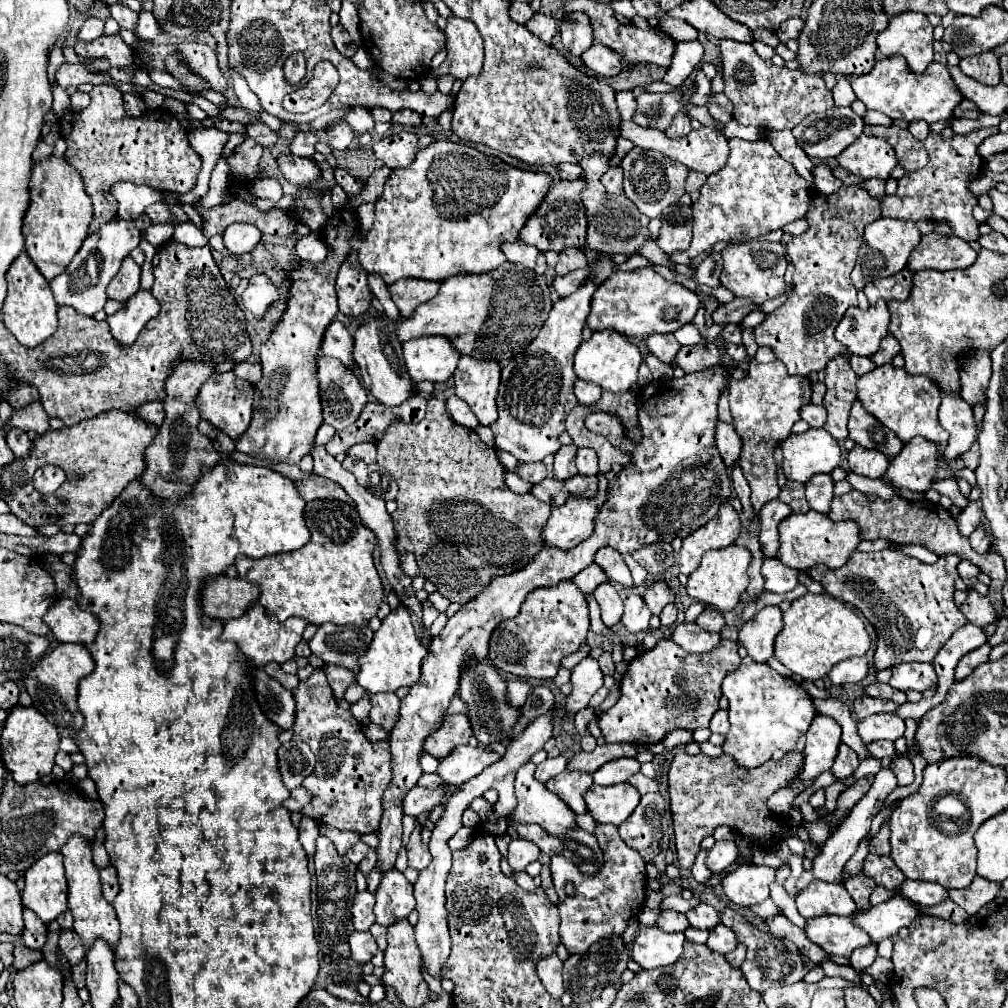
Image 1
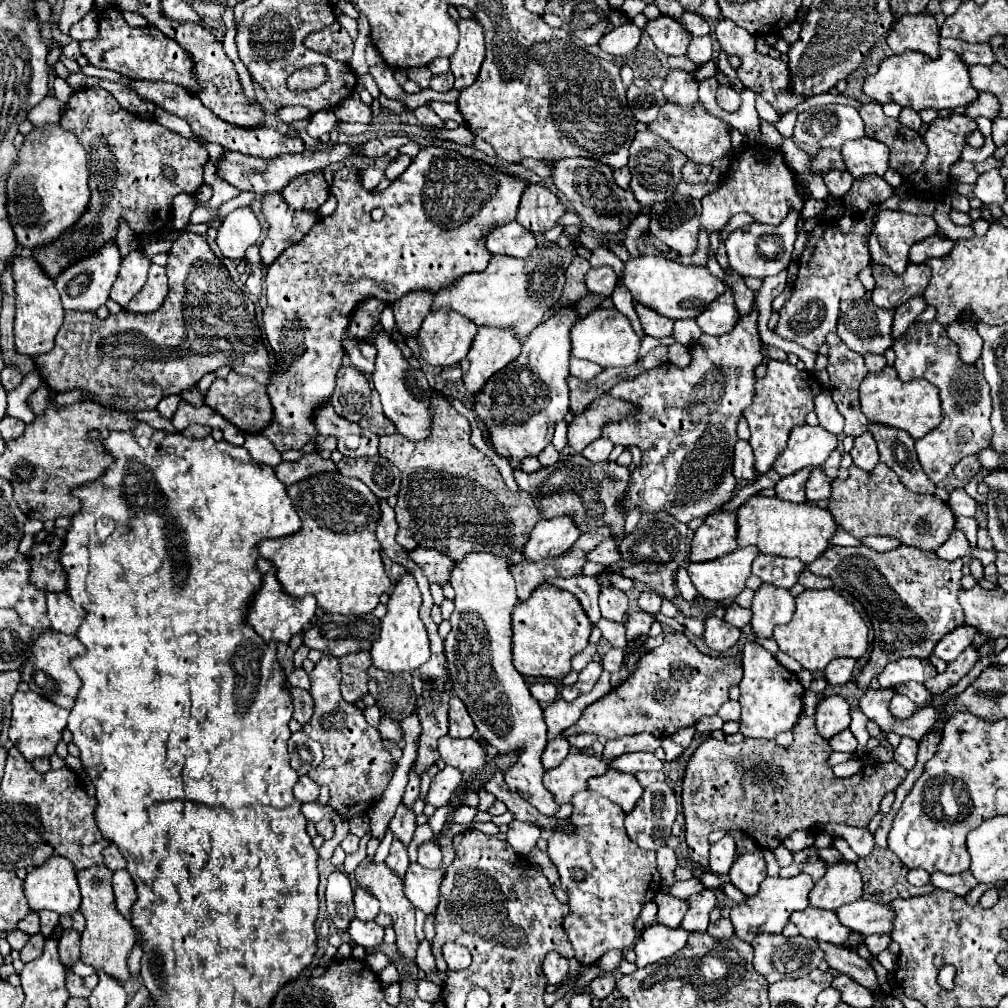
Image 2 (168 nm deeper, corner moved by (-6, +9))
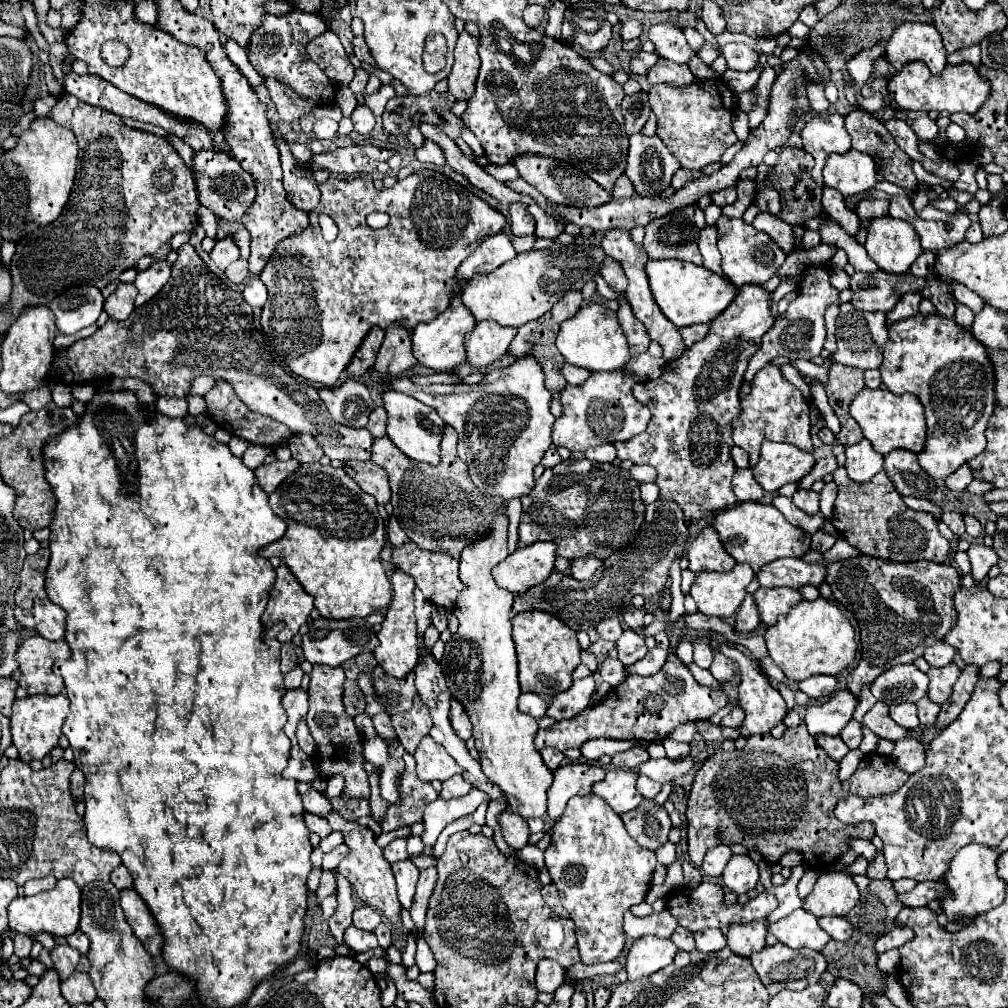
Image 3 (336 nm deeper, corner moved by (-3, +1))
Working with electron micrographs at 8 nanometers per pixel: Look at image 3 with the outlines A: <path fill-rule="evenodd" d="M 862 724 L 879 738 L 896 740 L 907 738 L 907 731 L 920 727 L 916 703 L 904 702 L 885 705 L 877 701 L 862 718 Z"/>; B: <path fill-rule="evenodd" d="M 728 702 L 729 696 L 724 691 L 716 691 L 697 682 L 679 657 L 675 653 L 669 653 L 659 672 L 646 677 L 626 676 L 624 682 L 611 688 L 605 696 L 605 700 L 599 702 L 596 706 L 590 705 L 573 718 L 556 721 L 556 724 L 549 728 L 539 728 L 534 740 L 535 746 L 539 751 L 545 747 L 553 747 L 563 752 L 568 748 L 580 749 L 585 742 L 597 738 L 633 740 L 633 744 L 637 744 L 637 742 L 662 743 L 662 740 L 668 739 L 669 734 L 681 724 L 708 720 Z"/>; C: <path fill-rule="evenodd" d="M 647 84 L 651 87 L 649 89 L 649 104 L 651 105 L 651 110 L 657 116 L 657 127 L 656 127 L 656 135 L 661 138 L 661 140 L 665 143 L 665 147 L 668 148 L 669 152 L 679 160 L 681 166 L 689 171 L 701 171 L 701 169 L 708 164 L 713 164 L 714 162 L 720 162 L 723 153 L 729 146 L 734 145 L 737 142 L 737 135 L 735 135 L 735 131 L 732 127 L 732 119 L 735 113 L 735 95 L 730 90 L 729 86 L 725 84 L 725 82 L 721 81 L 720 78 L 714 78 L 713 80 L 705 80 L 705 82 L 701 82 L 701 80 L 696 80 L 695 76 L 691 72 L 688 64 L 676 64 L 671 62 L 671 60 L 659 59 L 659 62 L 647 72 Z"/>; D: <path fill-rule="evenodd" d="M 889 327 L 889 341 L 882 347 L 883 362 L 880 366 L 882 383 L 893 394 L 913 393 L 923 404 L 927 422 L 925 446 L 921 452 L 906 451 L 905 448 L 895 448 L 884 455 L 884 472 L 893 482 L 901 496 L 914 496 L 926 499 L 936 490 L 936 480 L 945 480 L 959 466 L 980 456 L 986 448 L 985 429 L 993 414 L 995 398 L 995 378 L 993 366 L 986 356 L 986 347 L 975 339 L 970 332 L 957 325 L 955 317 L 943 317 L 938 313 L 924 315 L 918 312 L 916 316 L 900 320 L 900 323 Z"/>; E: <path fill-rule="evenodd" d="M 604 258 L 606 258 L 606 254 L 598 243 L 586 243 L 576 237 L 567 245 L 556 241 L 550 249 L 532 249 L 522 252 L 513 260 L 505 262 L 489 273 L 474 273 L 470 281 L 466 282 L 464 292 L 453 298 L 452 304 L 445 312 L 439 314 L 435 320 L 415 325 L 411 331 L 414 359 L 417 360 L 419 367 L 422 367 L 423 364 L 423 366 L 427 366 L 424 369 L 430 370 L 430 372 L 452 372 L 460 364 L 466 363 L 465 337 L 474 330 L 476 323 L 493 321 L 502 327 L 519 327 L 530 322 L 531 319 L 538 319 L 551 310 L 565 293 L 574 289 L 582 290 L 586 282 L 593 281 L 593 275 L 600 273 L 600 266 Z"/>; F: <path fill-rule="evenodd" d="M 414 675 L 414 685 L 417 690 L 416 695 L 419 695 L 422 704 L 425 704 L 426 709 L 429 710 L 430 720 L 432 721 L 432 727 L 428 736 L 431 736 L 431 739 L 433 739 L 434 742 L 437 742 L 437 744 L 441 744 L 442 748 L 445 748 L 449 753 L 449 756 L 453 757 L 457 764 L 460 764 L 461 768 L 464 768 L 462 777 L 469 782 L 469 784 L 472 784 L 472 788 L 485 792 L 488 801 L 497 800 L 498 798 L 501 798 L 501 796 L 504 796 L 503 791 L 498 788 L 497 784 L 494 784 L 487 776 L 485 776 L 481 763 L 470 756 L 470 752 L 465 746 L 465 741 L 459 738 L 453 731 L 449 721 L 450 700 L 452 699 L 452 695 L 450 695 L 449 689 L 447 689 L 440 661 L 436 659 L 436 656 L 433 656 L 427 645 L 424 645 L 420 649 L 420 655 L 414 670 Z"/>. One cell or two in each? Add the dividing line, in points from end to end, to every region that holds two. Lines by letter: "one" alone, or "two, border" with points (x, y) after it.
A: two, border (887, 706), (890, 717), (907, 730)
B: one
C: two, border (695, 81), (682, 87), (674, 87), (664, 83), (656, 83), (651, 87)
D: two, border (916, 454), (918, 465), (934, 481)
E: two, border (460, 295), (461, 302), (476, 322)
F: one

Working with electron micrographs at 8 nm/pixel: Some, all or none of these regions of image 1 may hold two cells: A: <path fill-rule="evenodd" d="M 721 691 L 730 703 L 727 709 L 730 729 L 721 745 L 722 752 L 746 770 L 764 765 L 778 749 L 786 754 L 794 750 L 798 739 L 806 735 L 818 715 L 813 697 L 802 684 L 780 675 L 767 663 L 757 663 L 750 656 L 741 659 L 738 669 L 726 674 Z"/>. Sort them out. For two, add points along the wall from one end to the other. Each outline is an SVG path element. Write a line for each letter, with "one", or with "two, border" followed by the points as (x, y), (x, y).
A: one

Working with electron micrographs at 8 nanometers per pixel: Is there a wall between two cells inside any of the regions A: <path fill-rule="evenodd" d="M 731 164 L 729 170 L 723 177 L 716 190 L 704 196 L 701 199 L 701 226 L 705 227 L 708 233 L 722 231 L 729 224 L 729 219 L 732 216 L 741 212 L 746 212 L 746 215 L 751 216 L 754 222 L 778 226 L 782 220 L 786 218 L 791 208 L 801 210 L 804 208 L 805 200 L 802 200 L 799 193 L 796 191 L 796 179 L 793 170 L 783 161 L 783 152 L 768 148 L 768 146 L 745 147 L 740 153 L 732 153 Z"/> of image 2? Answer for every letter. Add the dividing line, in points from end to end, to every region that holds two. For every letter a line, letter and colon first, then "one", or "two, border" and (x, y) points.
A: one

